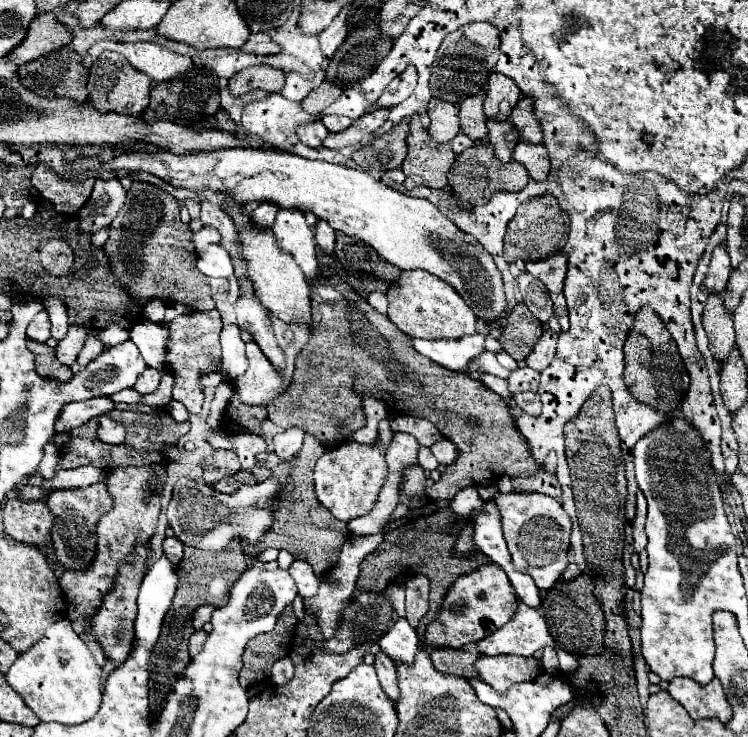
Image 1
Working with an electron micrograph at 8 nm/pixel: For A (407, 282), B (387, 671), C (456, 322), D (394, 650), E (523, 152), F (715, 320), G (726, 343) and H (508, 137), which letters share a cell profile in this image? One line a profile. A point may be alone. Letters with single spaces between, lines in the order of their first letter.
A C
B
D
E
F G
H

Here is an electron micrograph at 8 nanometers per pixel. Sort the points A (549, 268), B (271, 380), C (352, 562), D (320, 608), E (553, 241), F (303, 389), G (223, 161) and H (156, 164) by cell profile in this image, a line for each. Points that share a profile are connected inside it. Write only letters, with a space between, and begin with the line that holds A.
A
B
C D
E
F
G H

